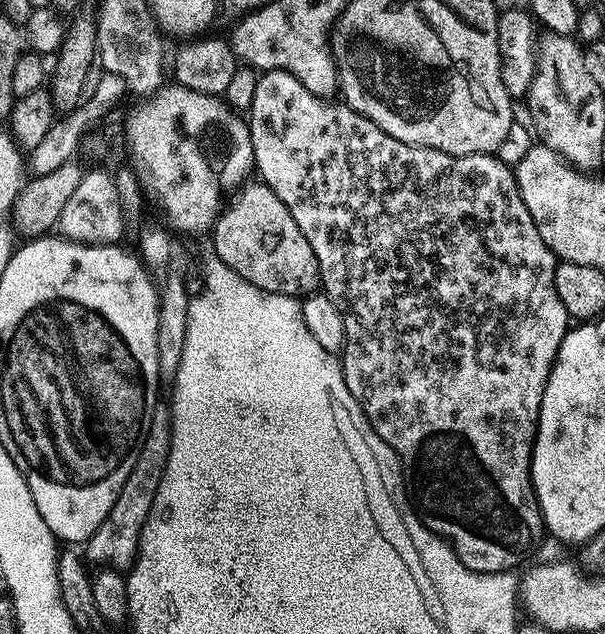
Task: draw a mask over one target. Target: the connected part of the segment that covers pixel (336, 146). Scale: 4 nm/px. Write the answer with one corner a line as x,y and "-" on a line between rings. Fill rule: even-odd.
267,70
256,79
249,109
249,127
258,179
268,184
277,198
281,198
289,214
293,214
293,222
301,226
301,234
305,234
305,238
309,238
309,246
313,246
313,254
319,263
322,291
337,306
345,322
347,341
343,343
341,353
345,386
349,386
349,394
353,394
362,406
375,433
399,457
405,492
413,512
415,507
414,515
429,531
443,537
469,570
503,574
506,568
517,567
526,558
527,551
537,547
539,539
545,536
543,512
531,486
531,451
535,445
543,391
559,355
561,342
569,331
569,317
555,285
557,257
541,238
521,198
514,171
494,155
450,156
441,150
422,148
420,144
406,144
377,131
370,120
363,118
357,124
360,137
383,144
383,152
380,151
379,156
371,156
367,148
367,156
359,156
359,139
347,140
347,136
339,132
344,121
327,104
330,103
324,97
314,96
305,90
292,72

